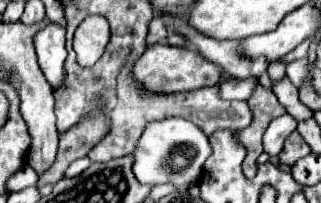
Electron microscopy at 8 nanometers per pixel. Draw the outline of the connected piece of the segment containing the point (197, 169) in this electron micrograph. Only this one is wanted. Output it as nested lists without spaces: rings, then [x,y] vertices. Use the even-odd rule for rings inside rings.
[[[164,119],[150,123],[138,143],[138,149],[134,153],[134,175],[144,185],[158,185],[158,183],[174,183],[176,187],[186,187],[192,179],[196,179],[202,173],[202,165],[210,155],[210,143],[208,137],[190,121],[186,119]],[[184,147],[184,155],[190,159],[186,167],[172,169],[170,155],[174,149]],[[164,161],[164,163],[162,163]]]

